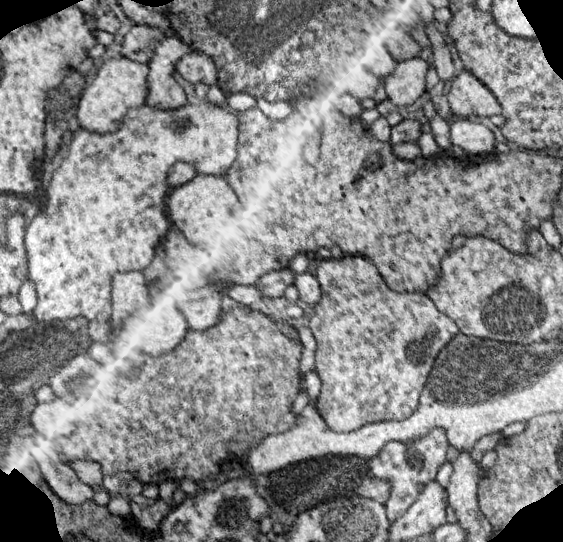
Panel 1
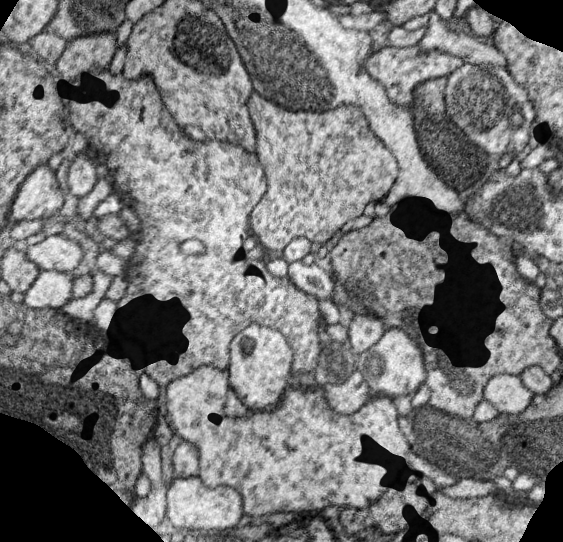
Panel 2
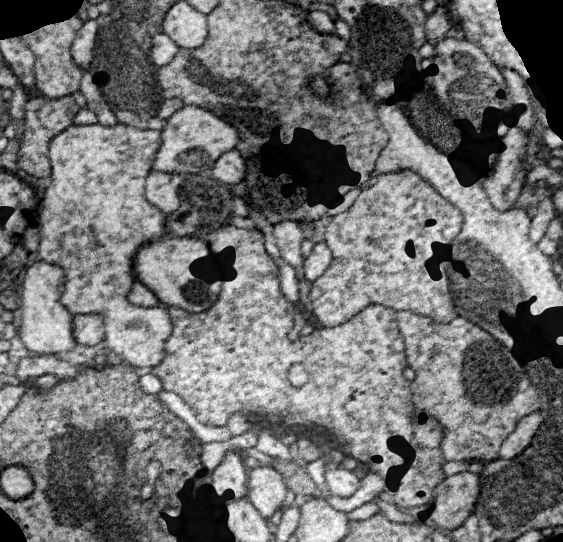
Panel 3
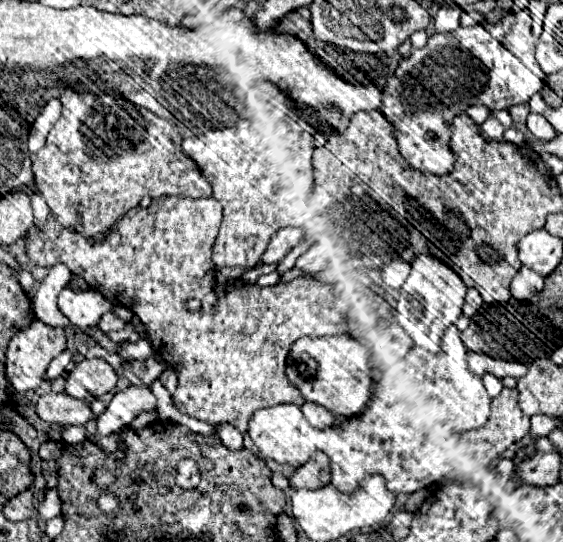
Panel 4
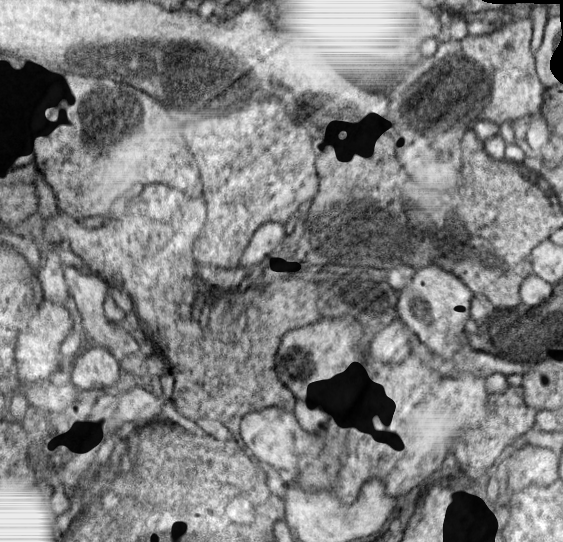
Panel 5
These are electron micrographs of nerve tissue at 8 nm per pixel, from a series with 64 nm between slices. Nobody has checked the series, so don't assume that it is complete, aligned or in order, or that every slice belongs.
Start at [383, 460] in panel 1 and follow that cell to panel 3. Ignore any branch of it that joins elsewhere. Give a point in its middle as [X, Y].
[502, 186]

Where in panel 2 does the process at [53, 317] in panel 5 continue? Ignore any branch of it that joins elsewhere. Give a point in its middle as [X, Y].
[37, 197]

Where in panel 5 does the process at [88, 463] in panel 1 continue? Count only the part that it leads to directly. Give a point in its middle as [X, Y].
[558, 178]

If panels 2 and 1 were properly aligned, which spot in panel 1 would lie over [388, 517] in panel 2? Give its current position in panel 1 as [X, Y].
[0, 249]

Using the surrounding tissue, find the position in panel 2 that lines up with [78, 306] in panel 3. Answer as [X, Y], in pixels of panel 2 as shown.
[209, 469]

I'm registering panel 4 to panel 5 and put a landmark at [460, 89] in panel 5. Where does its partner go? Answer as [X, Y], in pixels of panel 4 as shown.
[455, 78]

